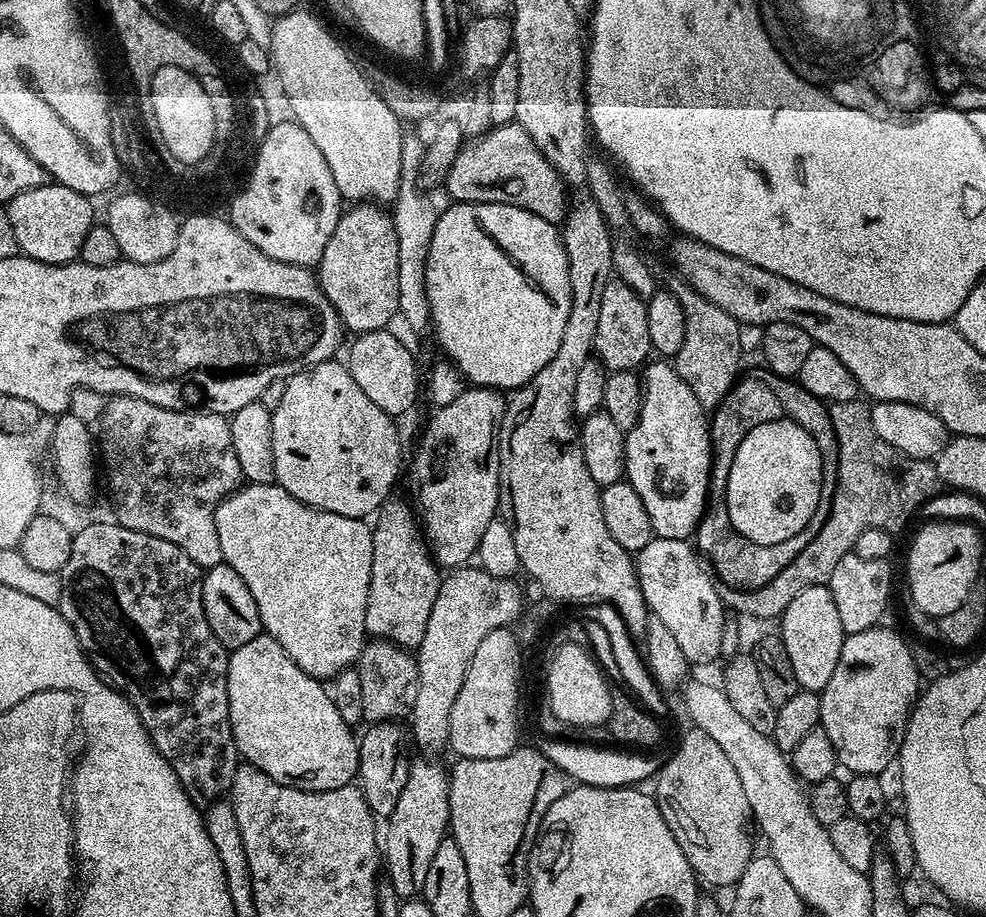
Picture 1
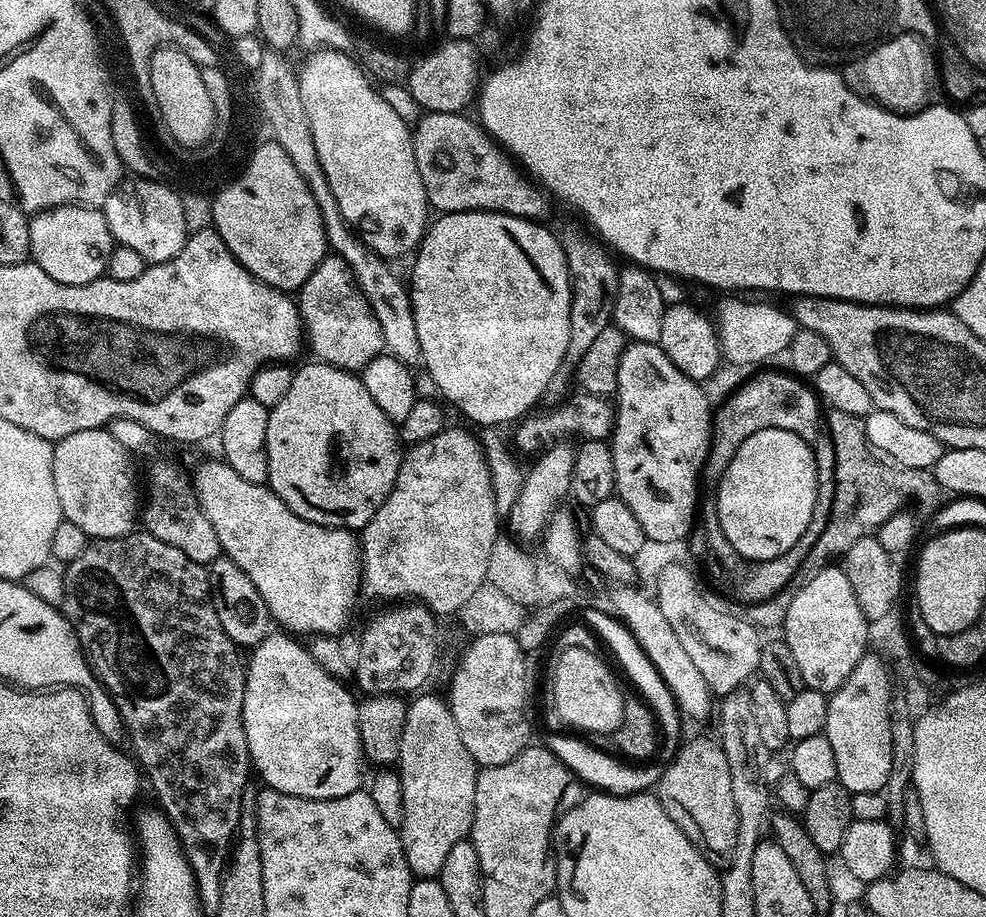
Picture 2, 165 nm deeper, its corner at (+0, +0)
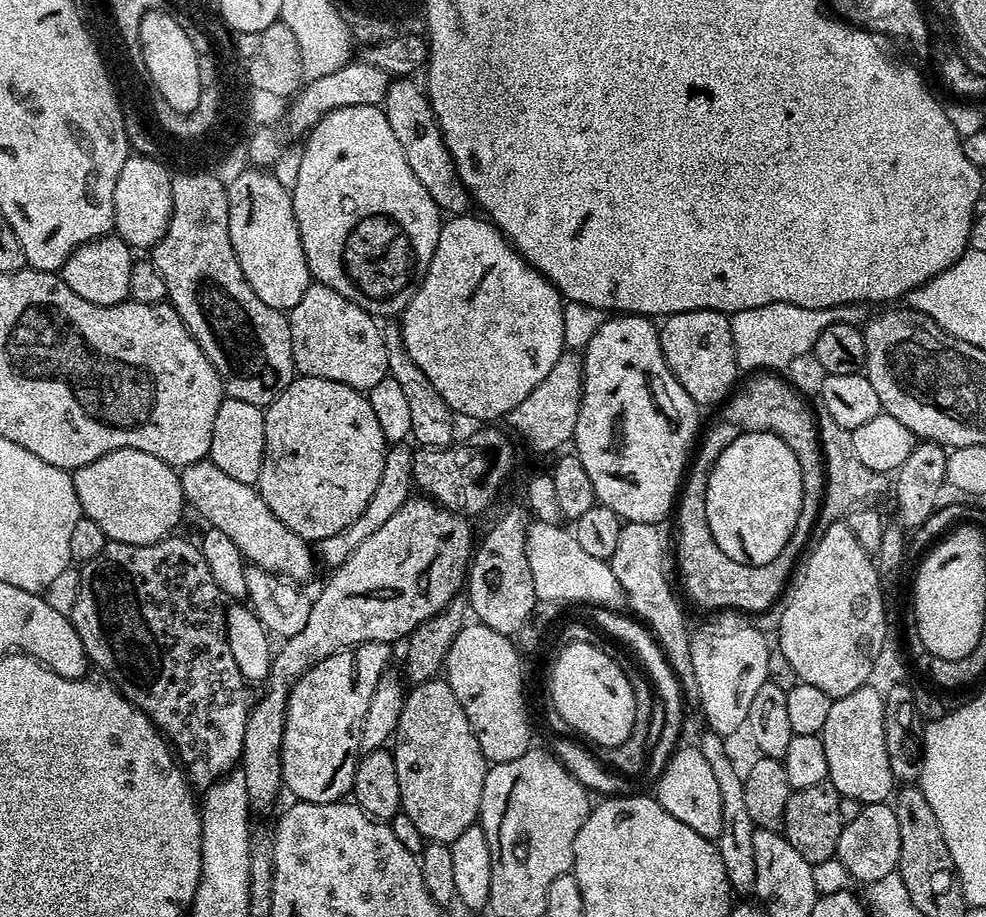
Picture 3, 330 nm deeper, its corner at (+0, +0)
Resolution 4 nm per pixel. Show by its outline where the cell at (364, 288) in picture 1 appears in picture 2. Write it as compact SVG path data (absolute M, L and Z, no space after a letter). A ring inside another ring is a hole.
M335 254L325 255L324 261L306 278L306 282L298 290L298 307L302 321L302 332L306 337L306 348L313 352L315 359L322 364L335 368L345 368L348 372L359 373L375 356L385 351L382 338L382 326L378 326L378 318L370 310L360 287L352 279L352 271L342 257Z

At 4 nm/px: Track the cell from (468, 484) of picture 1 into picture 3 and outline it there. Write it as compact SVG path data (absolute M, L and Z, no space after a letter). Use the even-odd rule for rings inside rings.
M409 498L358 550L335 565L332 577L312 600L310 619L298 634L287 637L272 658L264 697L248 709L246 734L239 763L246 778L251 807L264 808L282 792L282 734L286 726L288 695L296 677L322 658L355 648L358 644L403 641L432 616L461 595L474 555L472 528L459 512L444 508L431 498Z

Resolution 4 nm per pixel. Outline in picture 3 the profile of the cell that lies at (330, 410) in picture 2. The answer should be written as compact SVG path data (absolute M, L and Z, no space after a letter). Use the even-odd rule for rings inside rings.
M297 375L290 386L264 408L264 425L266 442L258 491L266 506L270 506L294 534L309 542L319 542L330 538L330 534L338 534L338 530L346 530L346 526L366 510L366 502L370 502L378 478L382 478L386 441L367 395L342 382Z

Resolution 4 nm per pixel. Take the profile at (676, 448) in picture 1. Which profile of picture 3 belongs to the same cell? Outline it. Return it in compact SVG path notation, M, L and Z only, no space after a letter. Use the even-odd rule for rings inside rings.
M616 314L608 318L598 332L594 334L588 345L582 349L582 359L584 361L584 397L578 410L578 422L576 423L576 435L574 437L574 455L586 466L586 474L590 474L590 482L594 482L596 499L601 504L605 504L610 510L614 510L620 515L621 521L634 524L654 524L659 525L660 520L664 520L673 515L674 505L678 499L678 493L682 487L682 481L686 475L686 465L690 460L690 453L694 448L696 436L696 423L700 416L698 406L682 390L680 383L674 378L674 374L666 366L666 358L662 354L660 345L660 333L657 325L649 317L634 316L631 314Z

